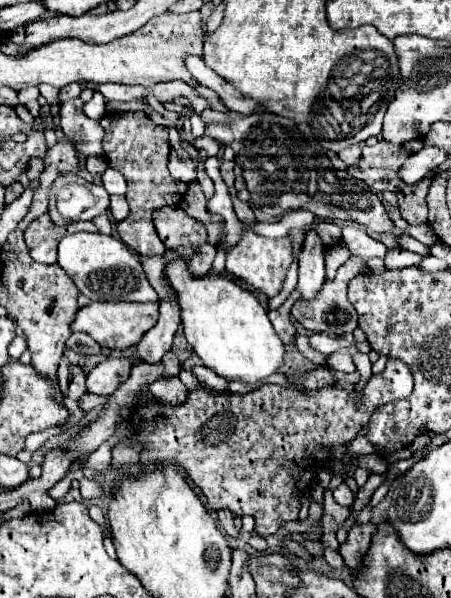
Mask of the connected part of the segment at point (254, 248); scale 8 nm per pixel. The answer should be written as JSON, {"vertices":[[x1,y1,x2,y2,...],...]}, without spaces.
{"vertices":[[246,231,242,241,228,251,226,271,232,273,234,277,246,281,248,285,256,287,270,299,280,293,290,263,292,263,292,245,286,245,286,237,284,239,266,239,266,237,256,235,254,231]]}

